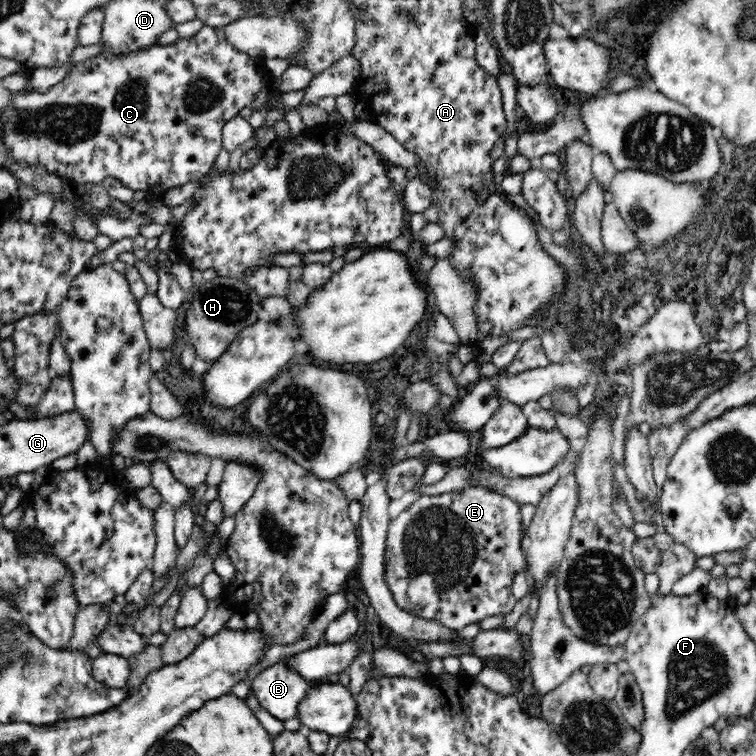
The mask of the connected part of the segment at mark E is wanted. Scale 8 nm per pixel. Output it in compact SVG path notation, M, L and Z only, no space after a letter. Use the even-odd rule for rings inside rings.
M472 487L459 493L421 495L398 516L390 519L384 569L385 580L396 605L409 614L436 620L455 631L468 624L478 624L490 616L513 612L518 600L512 594L512 582L516 572L526 568L519 506L520 503L508 495Z

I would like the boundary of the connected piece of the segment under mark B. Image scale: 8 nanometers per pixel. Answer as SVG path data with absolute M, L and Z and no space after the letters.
M285 656L255 676L251 687L262 708L283 721L295 716L299 700L304 698L310 684L290 667Z

